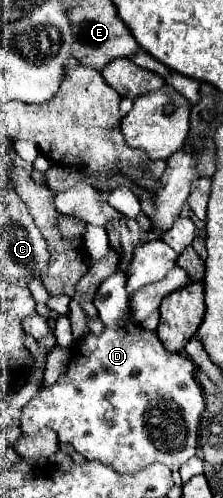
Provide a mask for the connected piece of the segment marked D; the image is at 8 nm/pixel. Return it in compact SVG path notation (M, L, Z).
M127 309L119 321L105 327L101 335L89 335L85 337L85 343L75 343L71 347L67 371L55 385L41 387L23 407L21 431L31 435L31 431L49 427L59 435L61 443L71 443L85 459L95 459L119 473L137 471L151 463L163 463L171 471L177 471L197 453L197 433L203 407L205 399L195 381L195 365L191 359L165 351L157 333L143 329Z

